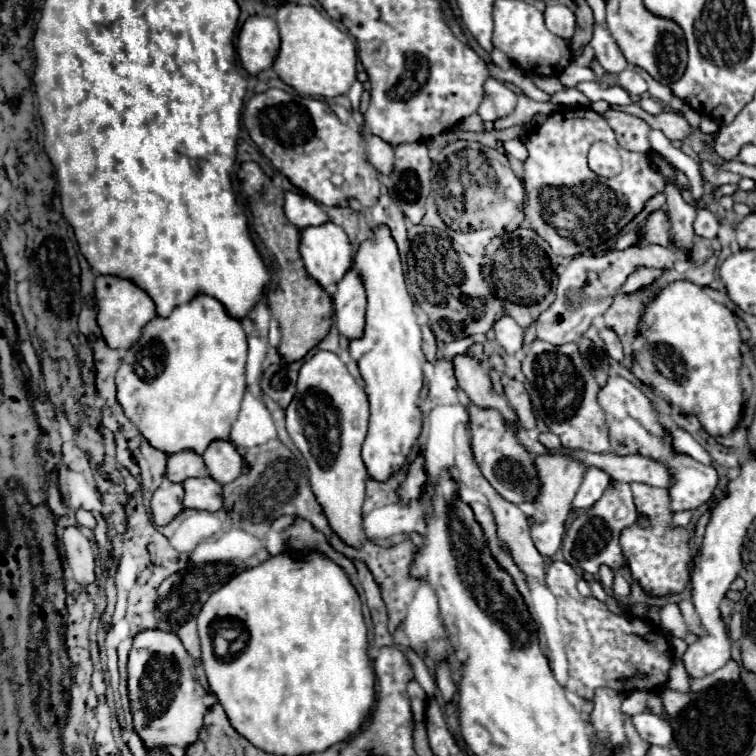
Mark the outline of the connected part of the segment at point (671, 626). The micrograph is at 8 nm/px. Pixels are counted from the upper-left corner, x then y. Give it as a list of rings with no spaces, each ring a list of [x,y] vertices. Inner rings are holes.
[[[668,601],[666,605],[662,605],[660,611],[658,611],[658,617],[660,617],[660,627],[662,627],[668,635],[680,637],[680,639],[688,635],[688,627],[686,627],[686,623],[684,623],[684,619],[682,619],[682,613],[680,613],[678,603]]]

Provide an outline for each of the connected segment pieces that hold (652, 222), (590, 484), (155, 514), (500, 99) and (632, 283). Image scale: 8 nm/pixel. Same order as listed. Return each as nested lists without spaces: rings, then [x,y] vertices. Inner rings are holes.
[[[664,209],[658,211],[658,213],[652,213],[648,217],[646,225],[640,227],[640,229],[646,233],[646,237],[640,241],[640,245],[644,245],[644,243],[660,243],[660,245],[670,243],[672,231],[670,231],[670,223],[668,223]]]
[[[588,469],[584,475],[584,481],[582,481],[582,485],[574,497],[574,507],[576,509],[592,507],[602,497],[608,483],[610,483],[610,479],[608,479],[608,475],[604,475],[604,471]]]
[[[164,479],[152,497],[152,519],[154,519],[154,523],[156,525],[170,523],[184,509],[182,497],[184,497],[184,487],[180,483],[172,483],[172,481]]]
[[[488,77],[484,83],[484,99],[478,107],[478,115],[484,121],[496,121],[498,117],[504,117],[512,113],[516,107],[516,93],[512,93],[504,83],[496,81],[494,77]]]
[[[640,269],[640,271],[636,271],[636,275],[632,275],[632,279],[628,279],[628,283],[624,283],[624,287],[622,287],[622,291],[636,291],[636,289],[640,289],[640,287],[646,287],[646,285],[650,285],[658,275],[660,275],[662,271],[660,269]]]

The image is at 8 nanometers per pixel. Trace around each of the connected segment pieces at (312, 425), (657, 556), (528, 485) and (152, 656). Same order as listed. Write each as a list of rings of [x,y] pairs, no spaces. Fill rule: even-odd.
[[[318,351],[302,365],[298,393],[286,409],[286,427],[306,459],[312,491],[324,507],[332,529],[348,545],[360,547],[364,539],[362,503],[368,481],[368,469],[360,449],[368,431],[368,399],[336,353]]]
[[[632,483],[634,503],[638,513],[648,515],[648,519],[654,523],[652,527],[642,527],[640,523],[634,523],[626,527],[620,535],[622,551],[628,559],[630,573],[638,583],[650,591],[652,595],[666,595],[666,593],[680,593],[684,591],[686,583],[690,581],[690,535],[686,529],[672,529],[672,513],[668,511],[668,491],[658,487],[648,487],[644,483]]]
[[[470,403],[470,433],[472,433],[472,451],[482,475],[490,485],[508,501],[522,503],[532,501],[538,491],[536,469],[528,457],[528,451],[518,443],[512,429],[506,425],[498,411],[480,411]]]
[[[146,629],[134,637],[128,657],[128,693],[136,733],[148,747],[186,747],[196,741],[206,713],[202,687],[196,681],[194,659],[172,631]]]

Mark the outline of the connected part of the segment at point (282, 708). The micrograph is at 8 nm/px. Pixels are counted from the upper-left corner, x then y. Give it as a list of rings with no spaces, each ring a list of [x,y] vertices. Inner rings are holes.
[[[316,549],[300,553],[302,557],[292,557],[290,551],[284,551],[242,571],[208,597],[198,615],[202,665],[210,689],[224,707],[232,727],[252,745],[274,755],[308,755],[324,751],[356,733],[374,705],[374,671],[366,653],[368,629],[362,617],[358,591],[350,583],[346,571],[328,555]],[[214,621],[228,621],[230,625],[248,631],[248,639],[238,655],[216,655]]]

